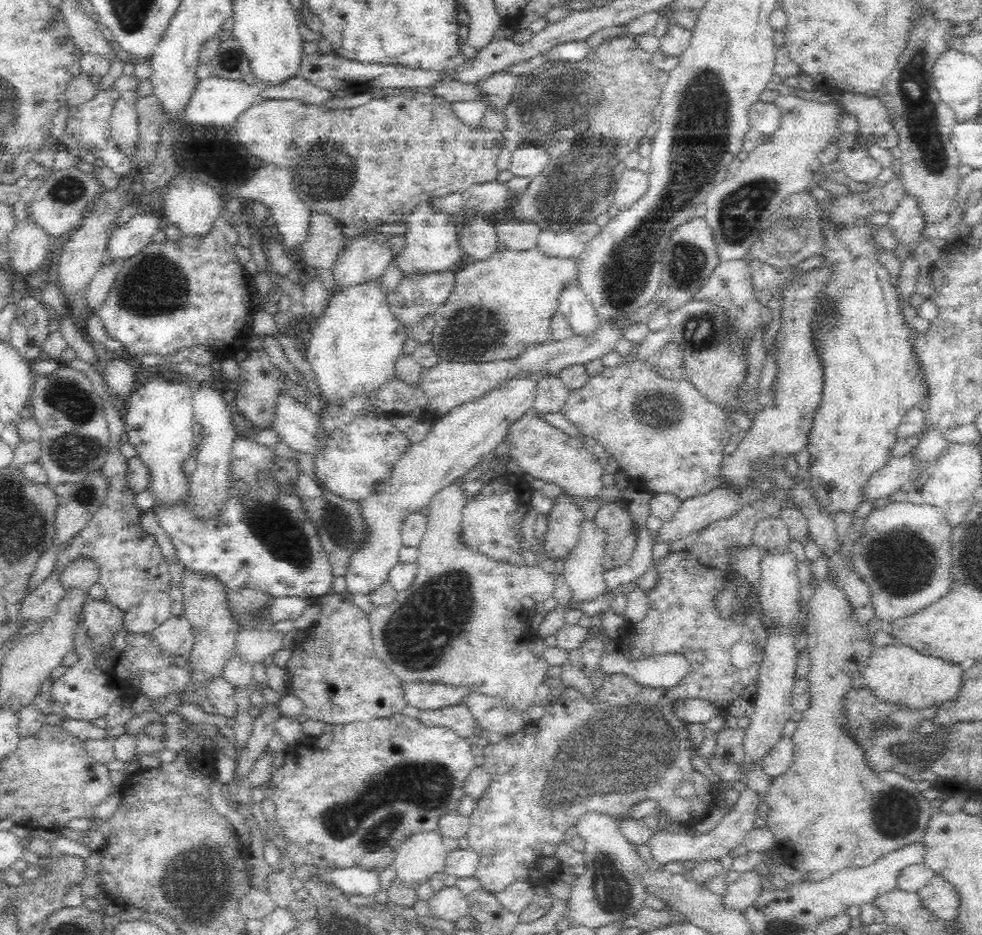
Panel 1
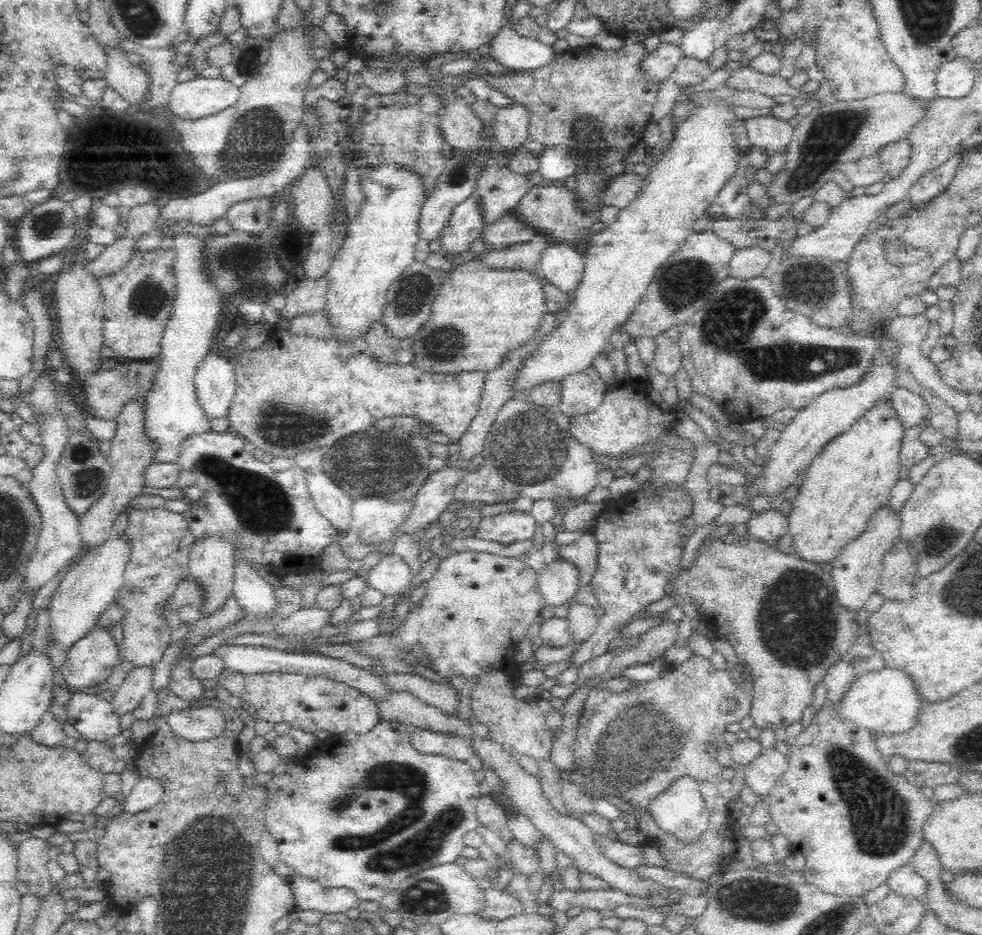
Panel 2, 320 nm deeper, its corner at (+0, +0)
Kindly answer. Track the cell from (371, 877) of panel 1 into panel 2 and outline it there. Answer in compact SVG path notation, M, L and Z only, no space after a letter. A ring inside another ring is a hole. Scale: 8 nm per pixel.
M292 872L290 877L295 910L316 910L323 914L346 913L360 900L350 887L325 887L318 881Z

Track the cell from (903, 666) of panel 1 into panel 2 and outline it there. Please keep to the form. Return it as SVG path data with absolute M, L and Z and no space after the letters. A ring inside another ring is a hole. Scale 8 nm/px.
M887 667L869 670L858 675L852 682L842 702L838 704L837 713L842 719L857 724L861 730L880 734L900 734L912 730L921 717L922 695L917 682L901 667Z

